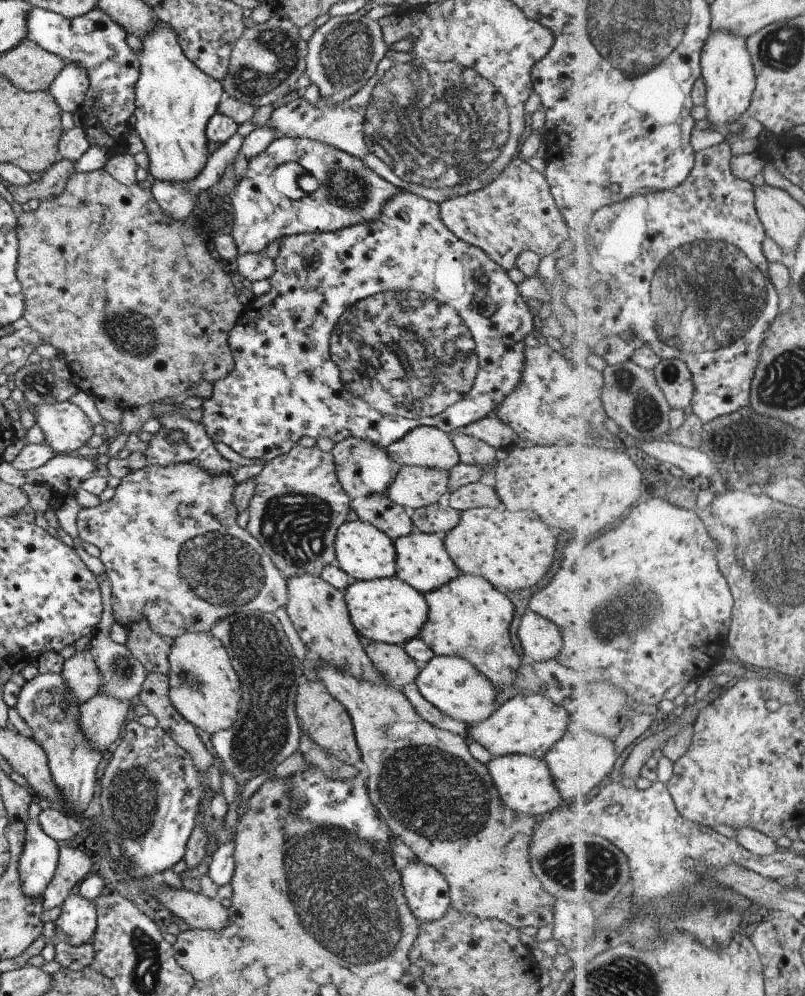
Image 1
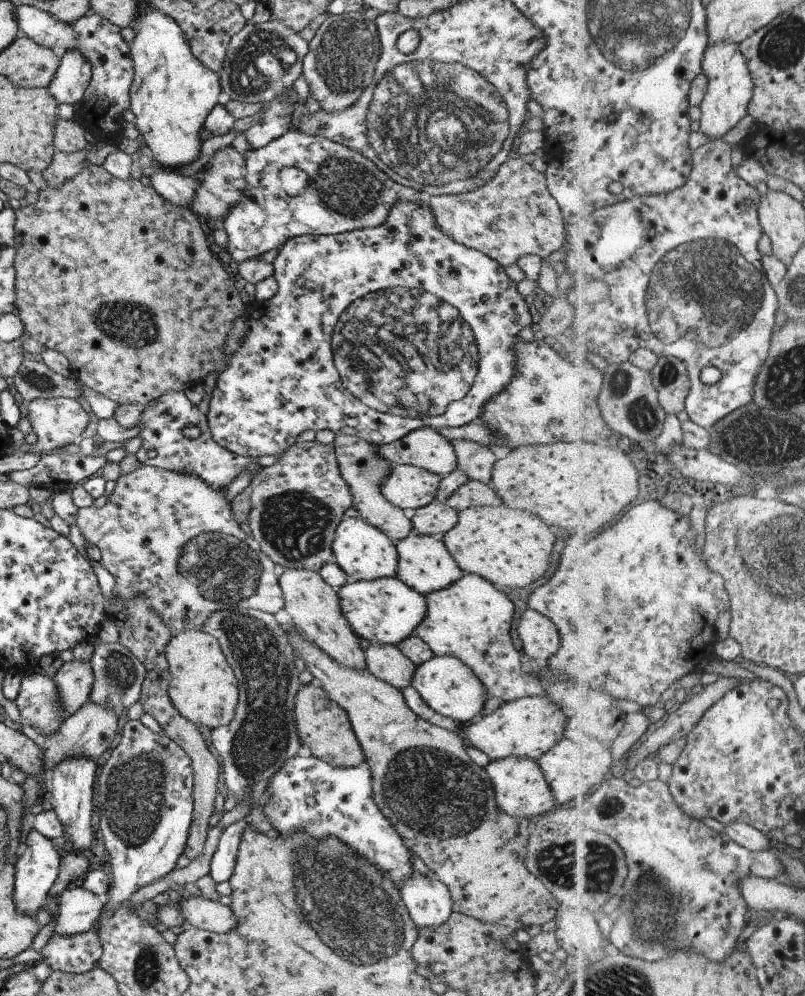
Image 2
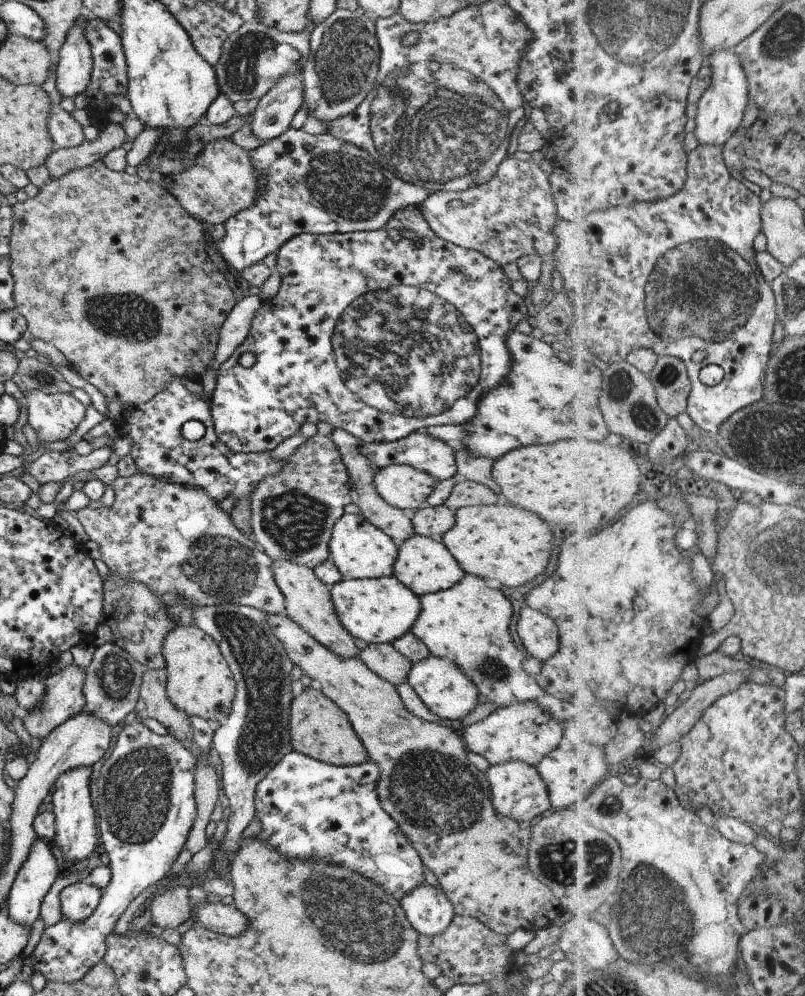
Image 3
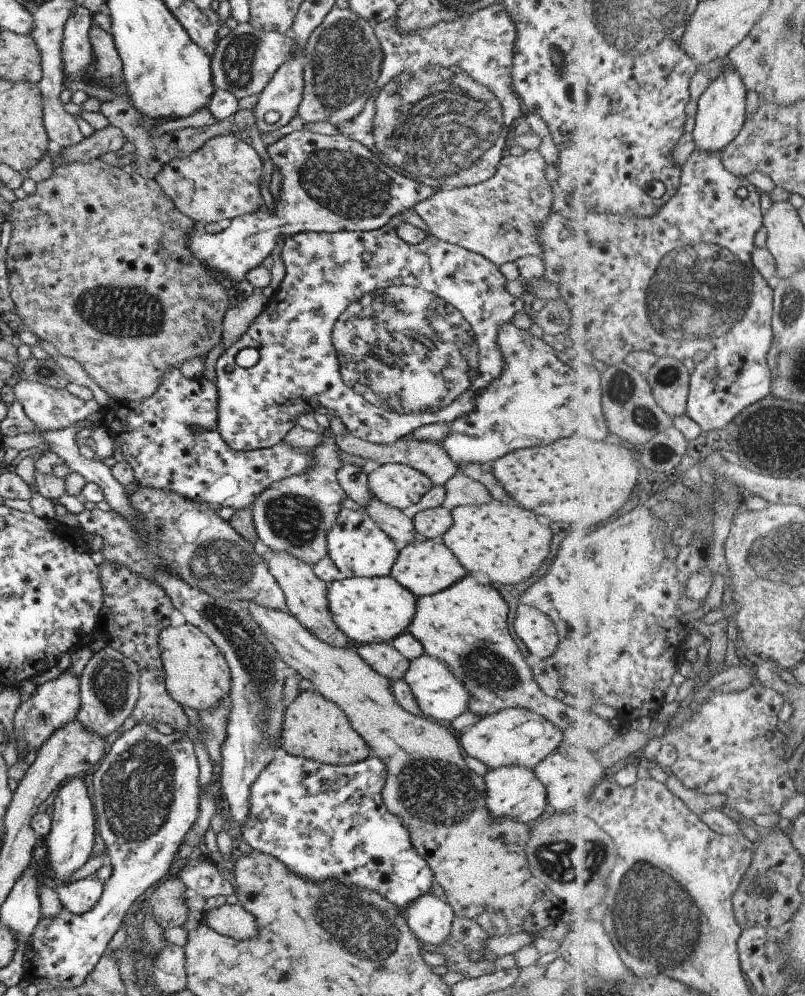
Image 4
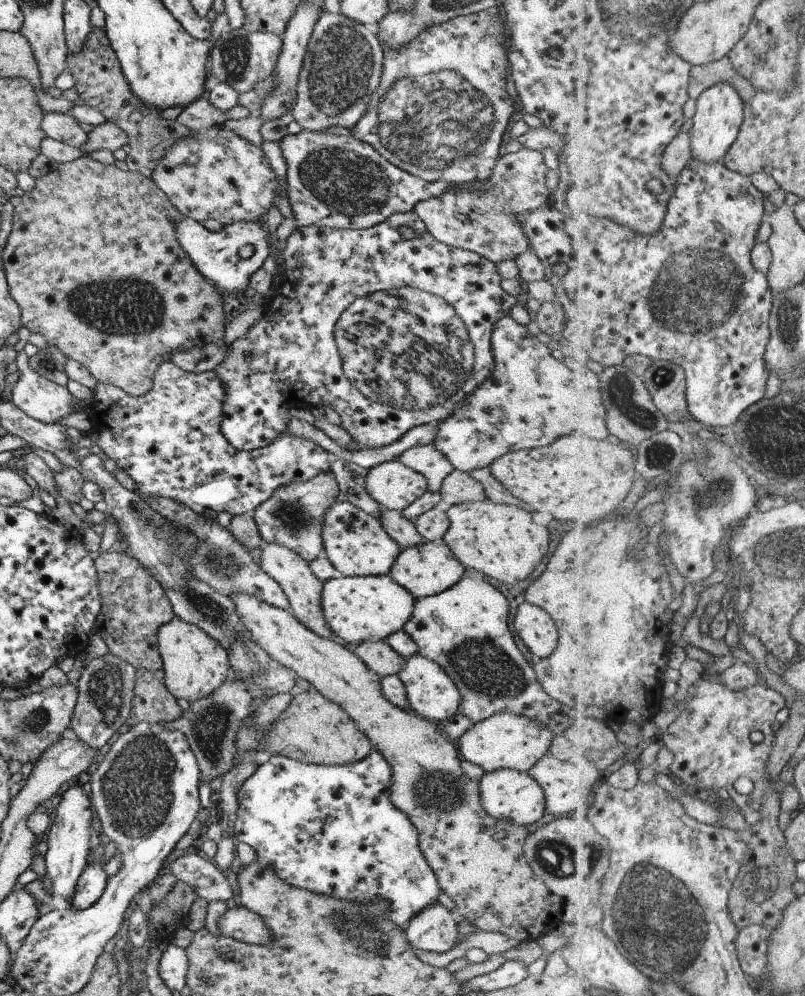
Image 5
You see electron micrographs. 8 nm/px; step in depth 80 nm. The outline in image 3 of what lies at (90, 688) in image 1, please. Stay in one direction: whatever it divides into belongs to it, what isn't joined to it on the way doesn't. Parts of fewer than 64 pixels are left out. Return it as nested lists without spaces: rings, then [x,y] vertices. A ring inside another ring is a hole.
[[[68,665],[63,669],[45,676],[44,695],[35,709],[27,711],[26,717],[23,718],[23,726],[30,736],[37,736],[42,739],[49,734],[58,724],[65,722],[71,716],[83,711],[84,698],[82,686],[84,683],[85,671],[76,665]]]

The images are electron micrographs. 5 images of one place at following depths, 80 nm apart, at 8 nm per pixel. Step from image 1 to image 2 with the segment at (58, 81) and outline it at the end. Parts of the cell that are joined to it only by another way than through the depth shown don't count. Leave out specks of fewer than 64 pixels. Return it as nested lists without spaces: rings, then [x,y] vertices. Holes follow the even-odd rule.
[[[68,51],[60,56],[59,66],[47,86],[58,104],[76,107],[90,81],[90,64],[79,51]]]

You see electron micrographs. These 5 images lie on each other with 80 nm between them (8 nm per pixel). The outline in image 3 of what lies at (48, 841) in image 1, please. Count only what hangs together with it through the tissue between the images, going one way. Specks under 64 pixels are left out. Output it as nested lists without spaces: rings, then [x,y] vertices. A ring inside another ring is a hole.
[[[37,837],[29,847],[26,859],[19,865],[12,885],[8,890],[6,898],[6,909],[8,917],[20,925],[31,926],[31,923],[39,915],[39,904],[41,899],[57,876],[60,868],[59,862],[51,853],[51,845],[47,840]]]

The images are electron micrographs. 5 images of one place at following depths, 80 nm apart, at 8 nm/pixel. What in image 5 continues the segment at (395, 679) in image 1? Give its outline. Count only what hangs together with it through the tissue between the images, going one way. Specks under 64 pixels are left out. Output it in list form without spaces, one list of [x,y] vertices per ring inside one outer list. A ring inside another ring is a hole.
[[[384,641],[360,643],[353,653],[379,677],[396,675],[405,664],[405,658]]]

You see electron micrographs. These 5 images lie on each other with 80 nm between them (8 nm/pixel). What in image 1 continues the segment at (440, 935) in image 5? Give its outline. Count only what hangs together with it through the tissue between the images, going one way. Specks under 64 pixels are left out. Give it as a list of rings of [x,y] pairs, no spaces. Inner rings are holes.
[[[411,859],[398,872],[406,903],[419,924],[437,920],[447,910],[448,884],[436,868]]]

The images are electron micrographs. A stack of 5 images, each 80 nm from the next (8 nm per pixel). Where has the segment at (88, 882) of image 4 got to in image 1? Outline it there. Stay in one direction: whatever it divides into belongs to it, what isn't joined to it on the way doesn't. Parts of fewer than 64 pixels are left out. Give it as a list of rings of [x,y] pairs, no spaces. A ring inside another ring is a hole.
[[[71,893],[62,902],[61,912],[53,922],[54,940],[71,946],[89,943],[96,929],[96,912],[92,901]]]

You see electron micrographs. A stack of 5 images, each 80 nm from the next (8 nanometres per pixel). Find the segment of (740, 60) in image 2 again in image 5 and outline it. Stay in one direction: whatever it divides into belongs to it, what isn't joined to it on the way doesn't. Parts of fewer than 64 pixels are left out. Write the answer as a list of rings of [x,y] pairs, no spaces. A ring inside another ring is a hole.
[[[720,82],[701,93],[696,100],[696,113],[692,118],[689,131],[692,140],[693,161],[704,163],[723,162],[724,156],[730,151],[731,145],[738,139],[744,123],[745,102],[738,88],[728,82]]]

